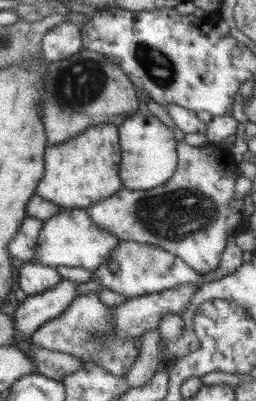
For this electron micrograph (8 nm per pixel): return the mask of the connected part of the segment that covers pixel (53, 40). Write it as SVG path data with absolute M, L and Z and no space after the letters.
M74 22L58 23L42 37L41 52L48 63L69 59L82 48L80 27Z

